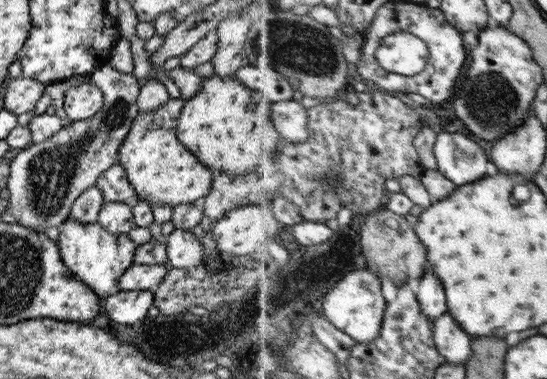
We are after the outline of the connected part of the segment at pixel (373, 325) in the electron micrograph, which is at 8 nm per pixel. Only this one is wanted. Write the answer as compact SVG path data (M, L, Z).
M369 268L347 273L328 291L323 300L322 311L340 331L348 333L357 343L374 342L380 337L387 306L381 291L382 279Z

